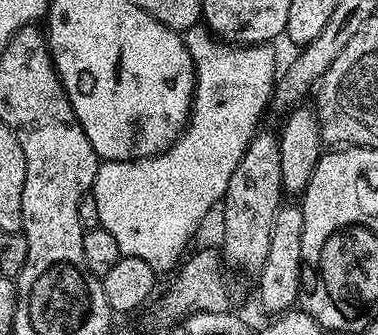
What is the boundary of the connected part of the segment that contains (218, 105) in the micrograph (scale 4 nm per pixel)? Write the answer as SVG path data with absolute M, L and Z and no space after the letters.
M200 24L187 31L183 39L192 57L192 67L196 69L192 113L188 116L184 131L167 150L155 154L153 158L136 158L132 162L101 161L90 191L98 203L100 229L114 236L121 255L126 258L138 256L138 260L146 260L146 264L150 264L150 268L157 272L164 272L172 265L177 265L176 260L187 248L196 225L211 212L215 202L217 205L223 199L226 184L230 184L230 176L234 176L234 168L238 168L238 160L242 160L250 140L261 125L260 117L264 109L268 102L270 106L273 101L278 77L276 54L271 45L225 44Z

